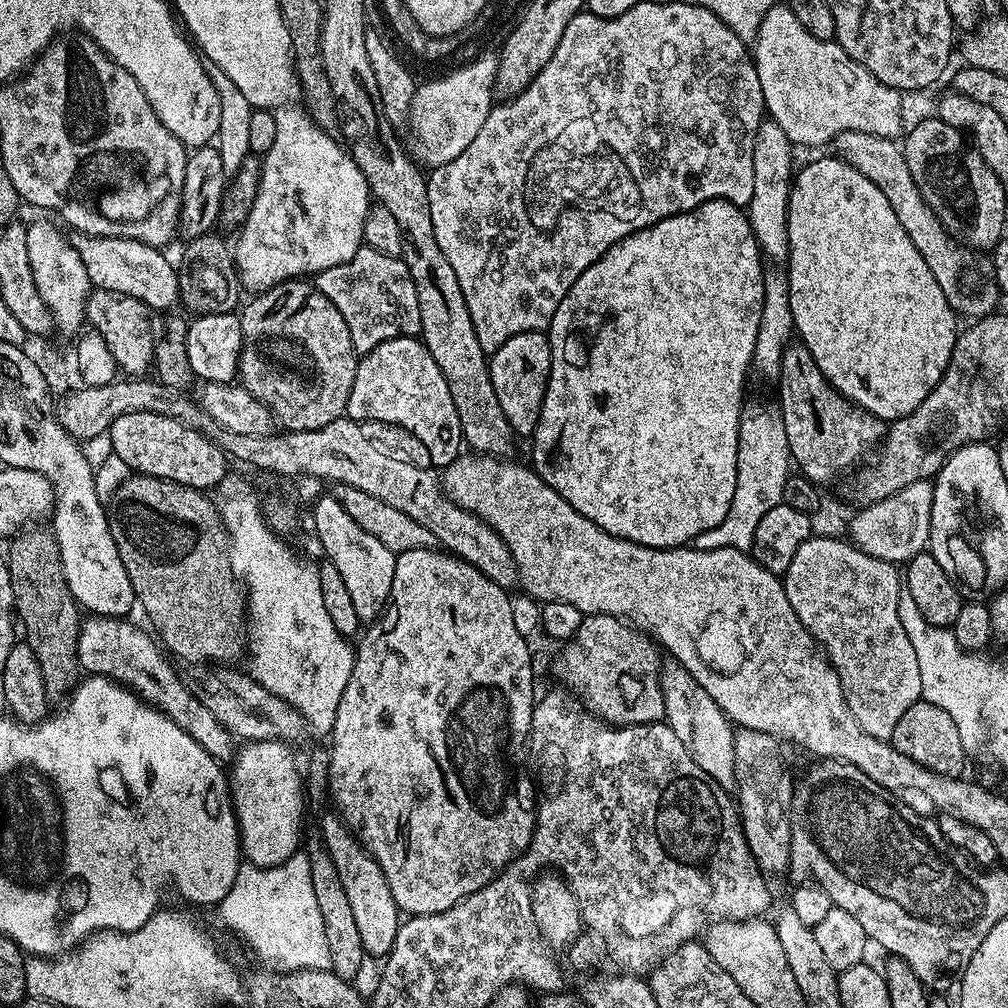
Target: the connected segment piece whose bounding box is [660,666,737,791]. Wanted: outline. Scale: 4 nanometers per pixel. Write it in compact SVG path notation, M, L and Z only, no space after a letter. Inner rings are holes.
M679 666L673 667L674 670L661 675L660 689L663 691L665 721L682 746L686 747L687 752L696 761L699 768L719 789L733 791L737 787L736 783L736 750L735 750L735 733L733 725L725 713L718 707L717 703L710 698L710 694L703 690L694 682L694 678L684 668Z

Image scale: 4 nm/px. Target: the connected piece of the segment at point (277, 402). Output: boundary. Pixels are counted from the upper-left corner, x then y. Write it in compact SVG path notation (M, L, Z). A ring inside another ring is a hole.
M263 301L258 304L252 313L239 313L244 347L240 357L238 380L247 388L248 395L255 400L261 400L268 407L274 417L275 423L281 429L289 432L314 431L312 418L316 414L332 414L330 404L322 404L322 362L314 358L310 348L296 336L284 330L286 324L272 324L268 316L276 314L274 322L278 322L278 312L270 312L268 303ZM281 424L281 426L280 426Z

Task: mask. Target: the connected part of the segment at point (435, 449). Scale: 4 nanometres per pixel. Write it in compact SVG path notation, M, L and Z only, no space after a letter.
M399 335L378 345L373 352L367 353L357 363L354 374L354 386L350 390L348 399L349 420L365 422L364 420L377 420L380 424L393 424L396 428L405 428L426 451L432 455L432 460L439 466L447 466L456 461L461 455L462 429L460 415L454 406L454 398L450 394L450 386L439 369L438 363L424 345L423 339L416 336Z

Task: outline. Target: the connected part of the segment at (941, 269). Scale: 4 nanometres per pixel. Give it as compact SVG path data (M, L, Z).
M844 131L836 137L834 148L837 148L835 151L839 159L854 166L860 174L865 175L882 190L890 208L897 215L898 222L902 223L902 228L914 242L915 249L922 254L923 261L930 267L930 272L946 294L952 310L963 319L966 317L966 320L977 320L997 311L1002 293L994 278L991 257L987 253L974 252L958 244L941 227L936 216L926 206L921 191L910 175L903 149L891 137L868 135L858 131Z

